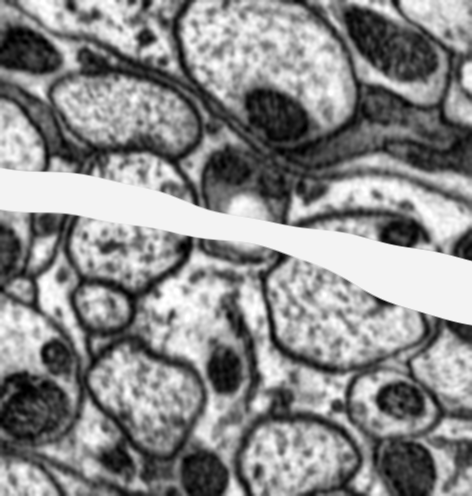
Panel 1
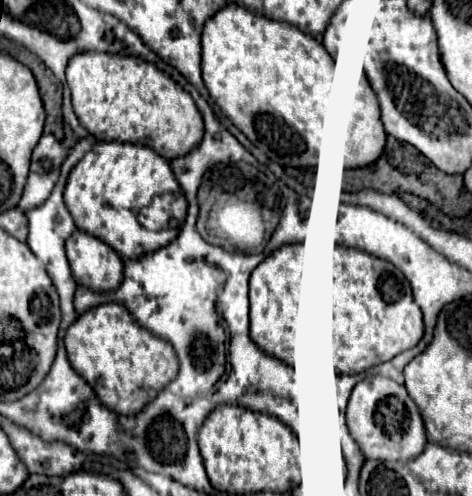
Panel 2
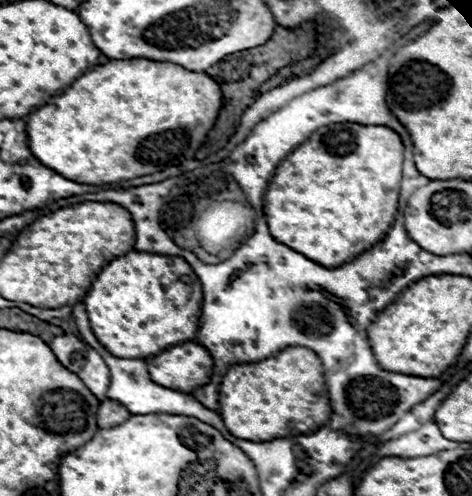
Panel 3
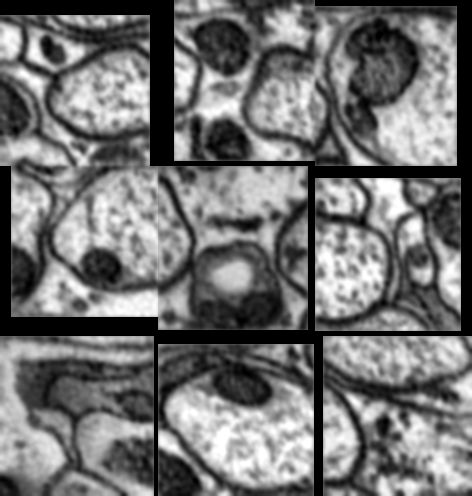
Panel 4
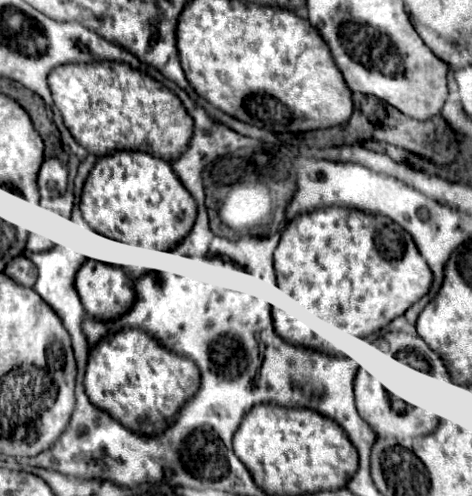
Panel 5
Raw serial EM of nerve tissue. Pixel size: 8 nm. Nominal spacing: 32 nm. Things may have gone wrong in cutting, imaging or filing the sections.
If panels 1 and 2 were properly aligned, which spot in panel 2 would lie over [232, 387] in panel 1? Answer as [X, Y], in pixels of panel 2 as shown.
[207, 370]

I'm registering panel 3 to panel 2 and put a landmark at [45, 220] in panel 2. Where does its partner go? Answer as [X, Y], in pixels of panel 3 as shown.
[126, 385]

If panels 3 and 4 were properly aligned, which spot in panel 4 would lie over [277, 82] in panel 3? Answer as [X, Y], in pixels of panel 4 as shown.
[107, 368]

